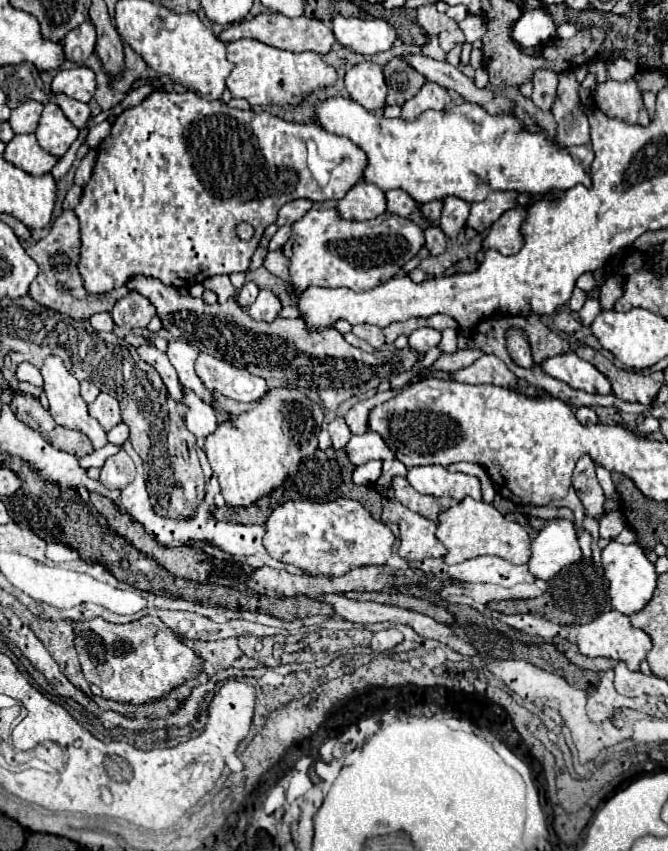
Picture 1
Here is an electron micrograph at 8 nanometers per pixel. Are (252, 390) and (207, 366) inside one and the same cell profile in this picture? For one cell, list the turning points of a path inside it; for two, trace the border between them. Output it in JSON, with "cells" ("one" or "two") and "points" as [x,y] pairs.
{"cells":"one","points":[[231,373]]}

